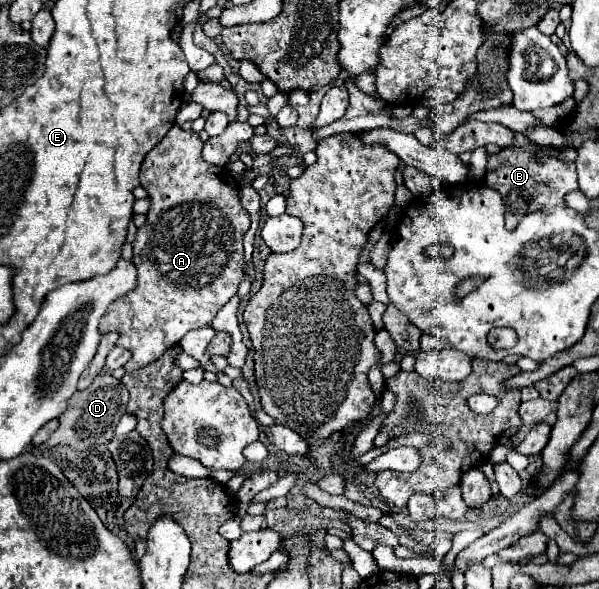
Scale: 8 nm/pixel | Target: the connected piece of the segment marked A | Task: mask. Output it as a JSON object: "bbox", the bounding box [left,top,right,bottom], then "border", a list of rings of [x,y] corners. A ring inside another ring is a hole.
{"bbox":[98,124,250,372],"border":[[[174,124],[142,162],[140,186],[148,192],[150,210],[132,244],[138,284],[128,294],[116,298],[98,324],[100,334],[118,332],[120,338],[116,344],[132,352],[132,358],[124,364],[126,372],[134,372],[158,360],[170,346],[178,344],[186,332],[208,326],[216,312],[238,292],[238,284],[244,276],[242,236],[250,228],[250,214],[240,206],[238,184],[230,170],[208,164],[202,158],[202,146],[204,142],[194,130],[182,130]]]}

